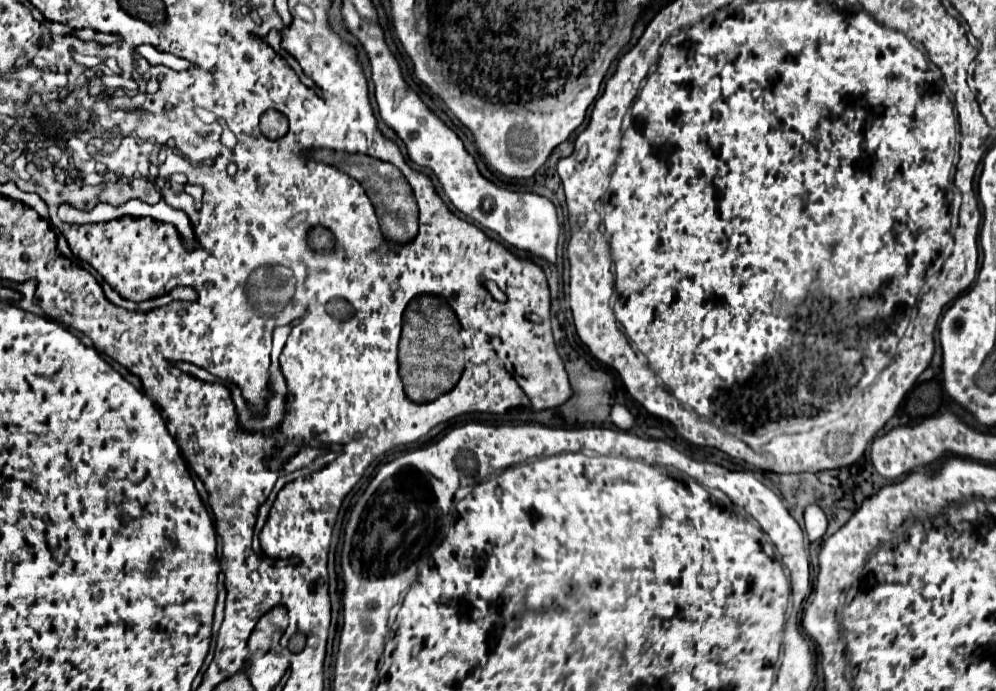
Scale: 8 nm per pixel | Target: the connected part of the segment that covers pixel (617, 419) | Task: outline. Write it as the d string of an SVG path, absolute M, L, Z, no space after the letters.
M614 405L614 407L612 407L610 419L612 419L612 423L614 423L618 429L624 429L624 431L628 431L628 429L634 425L632 413L630 413L626 407L622 407L622 405Z

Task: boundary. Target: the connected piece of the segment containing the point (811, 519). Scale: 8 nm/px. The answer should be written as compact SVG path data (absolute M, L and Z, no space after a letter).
M808 505L804 511L804 529L810 541L818 541L828 527L828 519L818 505Z

